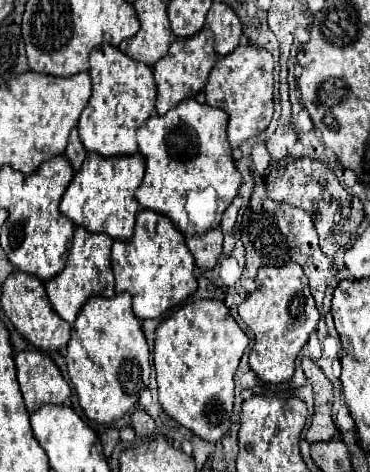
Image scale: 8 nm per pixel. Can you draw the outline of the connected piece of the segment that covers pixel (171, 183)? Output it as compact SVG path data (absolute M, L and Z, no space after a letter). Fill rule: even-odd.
M194 98L180 102L166 114L154 114L138 130L138 148L146 160L146 176L136 190L136 198L142 208L166 214L180 232L194 234L194 224L190 222L184 204L190 190L204 190L214 186L218 192L218 212L216 224L222 212L238 194L242 176L236 170L232 150L228 144L228 116L220 108L200 104Z

